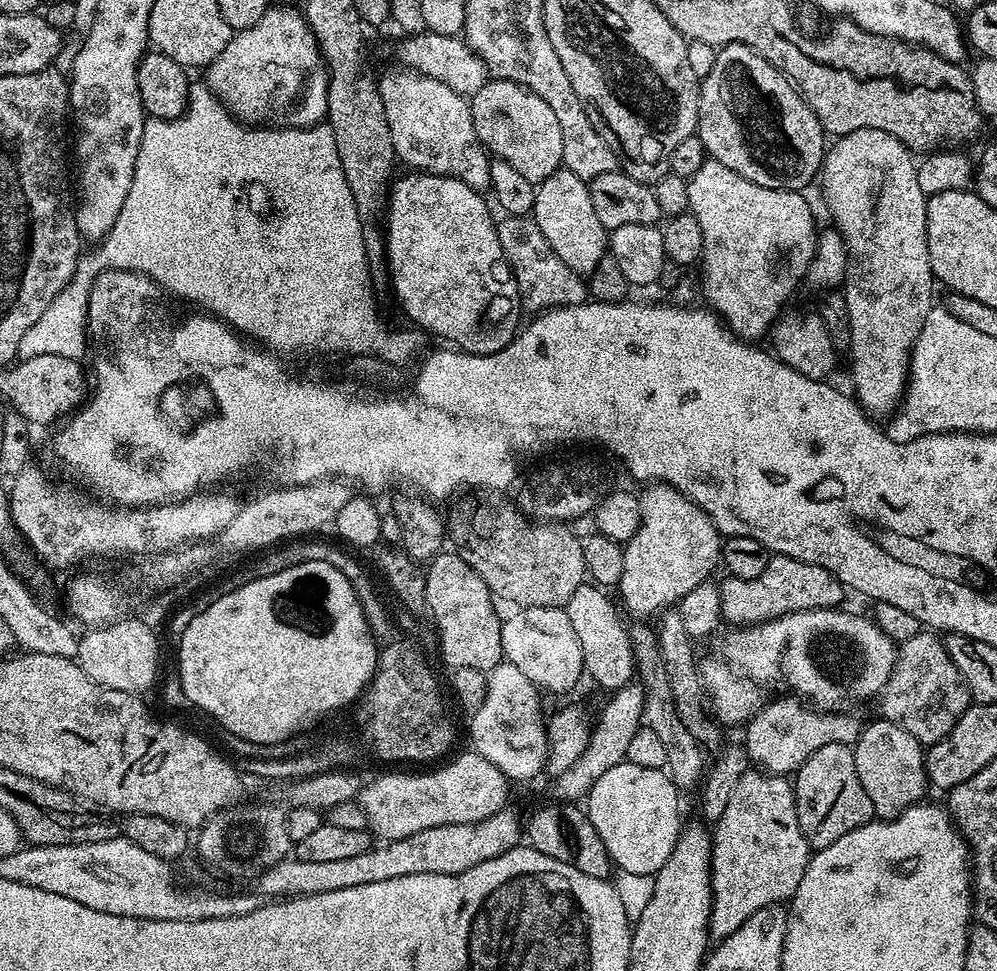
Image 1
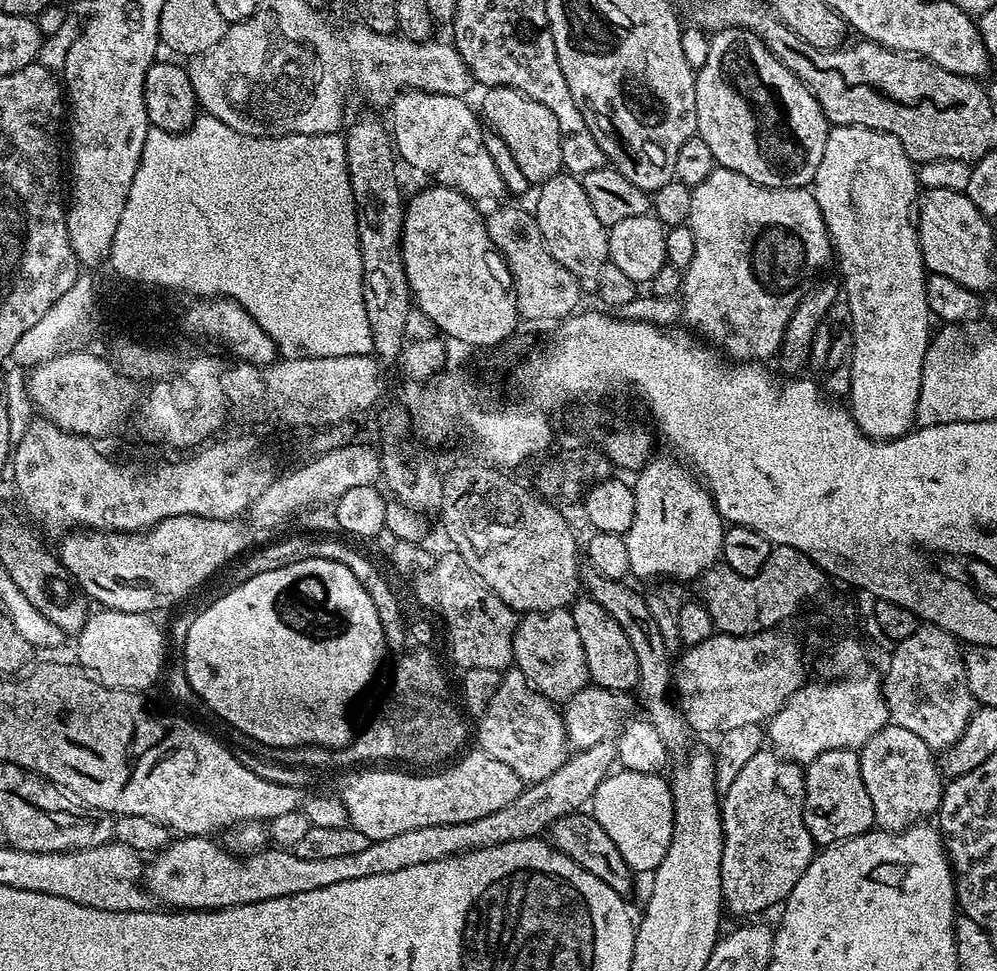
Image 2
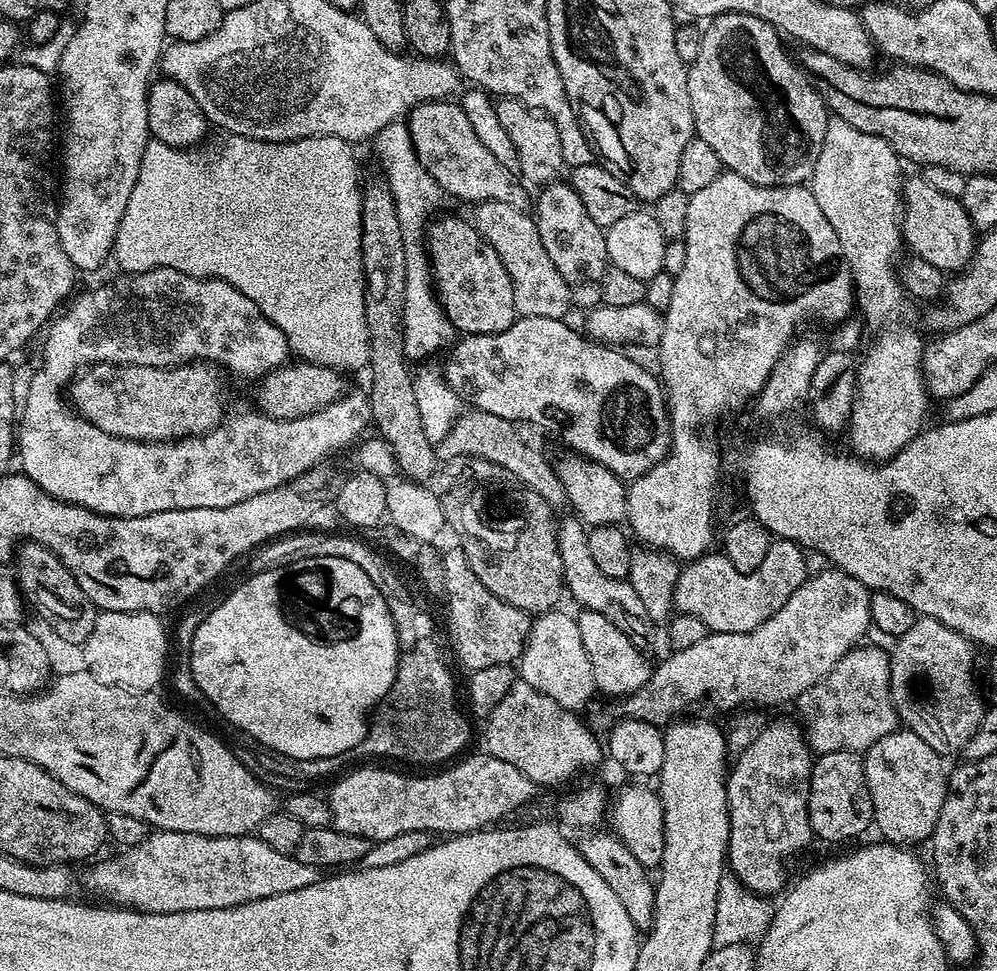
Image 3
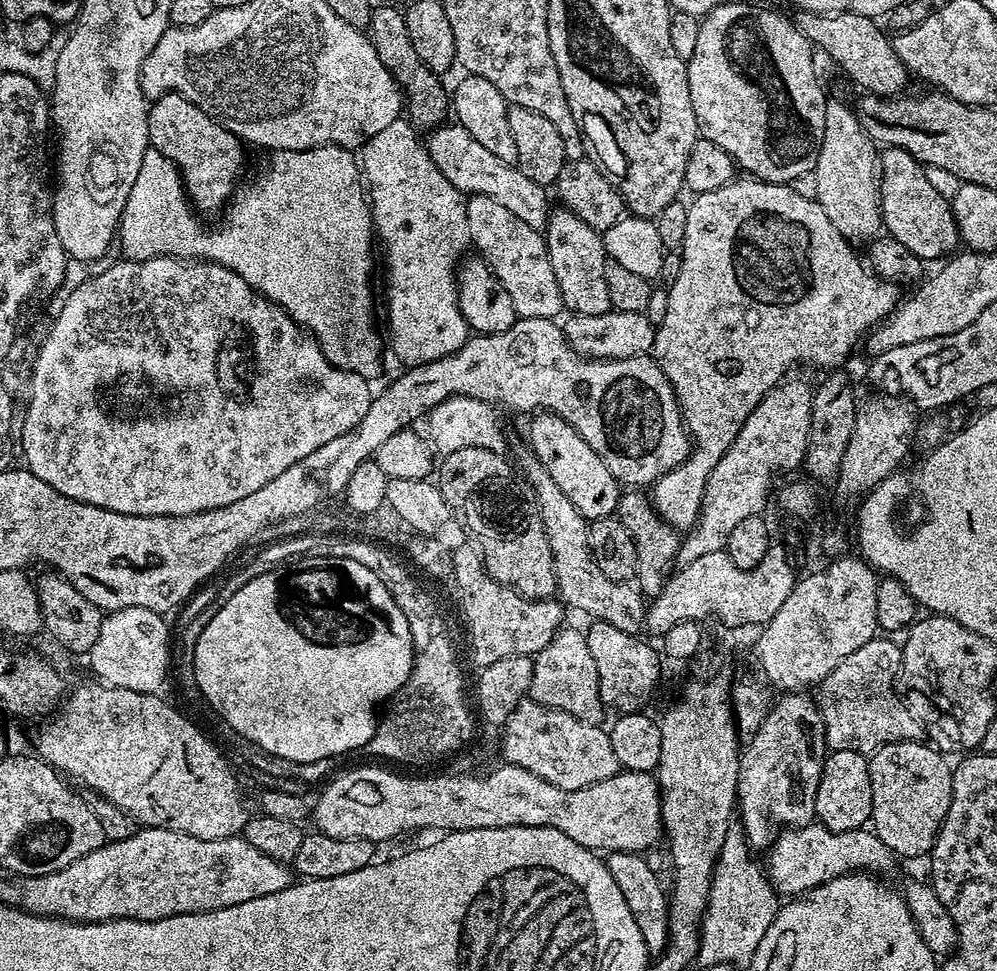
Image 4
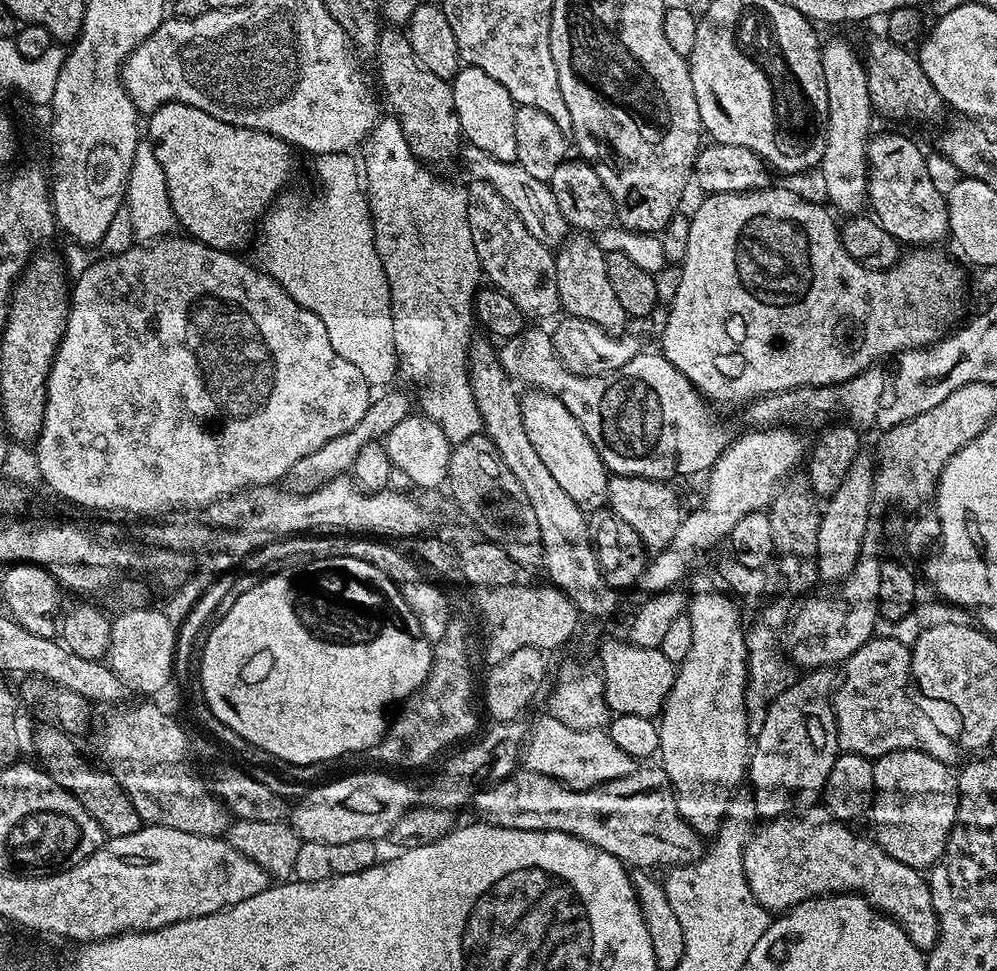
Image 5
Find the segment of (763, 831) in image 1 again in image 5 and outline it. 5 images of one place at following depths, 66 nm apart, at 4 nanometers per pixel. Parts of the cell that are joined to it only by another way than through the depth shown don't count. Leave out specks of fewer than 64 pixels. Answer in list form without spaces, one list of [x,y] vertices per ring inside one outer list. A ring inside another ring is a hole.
[[[831,667],[814,668],[805,671],[790,687],[782,690],[762,722],[762,730],[754,733],[748,758],[747,783],[750,785],[757,804],[757,817],[775,818],[799,814],[815,805],[821,799],[826,778],[840,752],[836,737],[836,715],[832,709],[832,697],[838,683],[838,676]]]

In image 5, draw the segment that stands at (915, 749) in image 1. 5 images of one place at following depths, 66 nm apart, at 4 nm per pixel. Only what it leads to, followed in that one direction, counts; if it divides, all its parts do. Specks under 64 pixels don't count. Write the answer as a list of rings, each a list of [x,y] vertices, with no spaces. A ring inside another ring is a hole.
[[[909,748],[905,752],[891,752],[879,757],[873,763],[872,769],[876,791],[870,805],[870,813],[872,812],[872,820],[876,823],[876,833],[874,833],[876,843],[882,846],[882,850],[886,850],[886,854],[890,854],[890,858],[898,858],[898,862],[906,866],[921,870],[931,869],[946,850],[950,830],[956,824],[960,801],[960,791],[956,785],[957,773],[951,772],[953,769],[938,758]]]

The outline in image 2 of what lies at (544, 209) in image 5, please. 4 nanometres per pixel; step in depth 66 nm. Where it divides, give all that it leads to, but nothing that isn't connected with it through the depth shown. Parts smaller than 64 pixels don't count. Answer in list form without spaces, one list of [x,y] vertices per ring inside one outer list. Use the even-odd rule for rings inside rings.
[[[415,90],[401,92],[390,105],[392,143],[397,157],[403,163],[405,160],[414,171],[429,176],[432,179],[429,181],[456,188],[474,202],[496,200],[506,192],[502,174],[498,174],[494,158],[490,158],[490,150],[486,150],[481,117],[468,102],[459,96]]]

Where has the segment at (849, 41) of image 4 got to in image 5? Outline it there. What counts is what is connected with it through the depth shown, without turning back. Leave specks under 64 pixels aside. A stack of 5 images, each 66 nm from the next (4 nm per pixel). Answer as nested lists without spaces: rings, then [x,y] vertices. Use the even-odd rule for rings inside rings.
[[[881,38],[881,40],[872,40],[868,44],[868,53],[863,53],[862,59],[866,78],[868,79],[868,97],[872,99],[872,107],[877,113],[889,116],[892,120],[940,120],[946,113],[944,99],[934,90],[930,78],[922,70],[919,59],[912,56],[907,47],[902,44],[895,44],[893,40]]]

